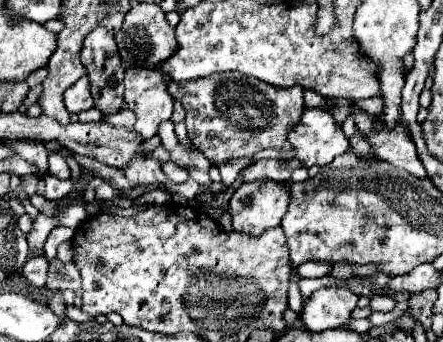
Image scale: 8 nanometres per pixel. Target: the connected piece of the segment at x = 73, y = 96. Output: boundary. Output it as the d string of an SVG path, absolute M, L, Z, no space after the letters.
M86 74L64 92L64 104L66 104L68 112L72 112L72 114L90 110L94 106L92 96L90 96L90 82L88 82Z

